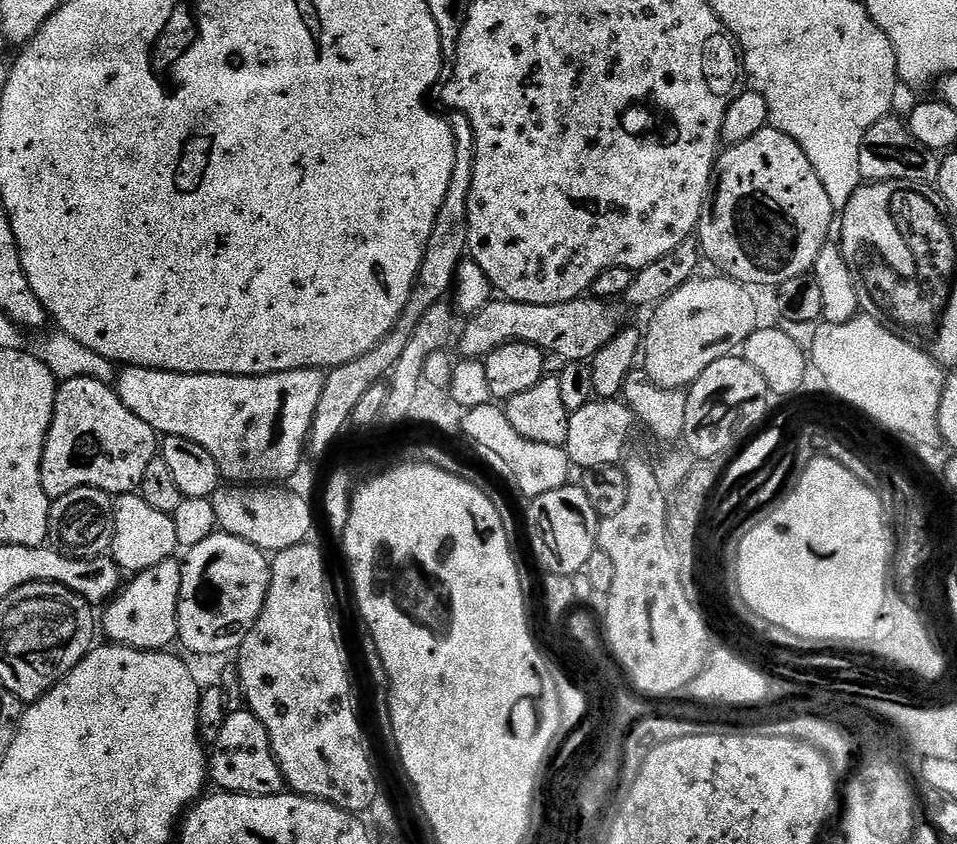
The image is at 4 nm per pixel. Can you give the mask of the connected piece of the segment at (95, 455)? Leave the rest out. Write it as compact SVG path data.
M79 376L78 378L70 378L63 381L56 391L56 413L52 419L52 425L48 431L46 438L46 446L44 447L44 457L42 458L42 486L46 490L46 494L50 498L57 496L65 496L70 494L70 490L78 490L79 488L97 488L109 494L132 494L139 489L142 478L146 474L146 466L150 466L150 462L158 454L158 434L146 422L142 422L142 418L138 418L138 414L134 414L122 402L119 391L111 383L103 380L95 380L89 376Z

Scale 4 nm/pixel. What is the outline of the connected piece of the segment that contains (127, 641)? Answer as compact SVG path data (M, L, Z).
M173 558L150 566L150 570L135 573L132 580L107 601L102 612L102 632L114 644L140 648L144 652L159 652L178 640L178 602L182 590L182 564Z

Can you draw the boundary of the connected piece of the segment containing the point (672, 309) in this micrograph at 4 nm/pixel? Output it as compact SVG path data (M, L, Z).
M727 274L719 275L720 276L701 275L699 278L694 278L690 282L683 284L678 290L674 290L674 294L670 294L666 297L666 299L655 305L653 312L656 313L653 314L652 321L648 324L648 332L646 328L646 335L642 340L642 364L645 364L643 367L646 369L648 379L654 381L654 383L658 386L662 386L663 388L678 388L681 390L687 389L693 382L696 381L696 379L700 377L702 370L706 370L706 366L710 366L710 362L714 362L718 358L726 358L727 356L733 355L733 353L737 350L743 349L744 343L746 343L750 338L750 334L755 332L758 325L761 323L760 304L756 301L755 294L752 293L755 291L753 291L749 285L741 281L734 280Z

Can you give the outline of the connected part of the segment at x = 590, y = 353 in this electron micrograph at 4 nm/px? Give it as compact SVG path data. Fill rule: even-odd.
M493 298L482 311L467 321L464 333L459 333L461 352L459 355L464 358L487 358L504 344L521 342L534 344L548 354L557 352L564 362L588 362L598 354L598 350L602 350L602 346L606 346L606 342L610 342L610 338L620 333L622 321L620 312L614 305L616 304L601 298L581 298L561 304L527 304L507 298Z

